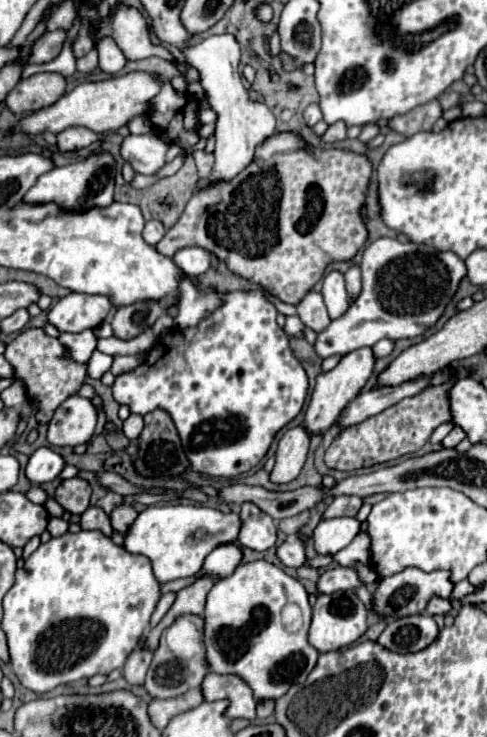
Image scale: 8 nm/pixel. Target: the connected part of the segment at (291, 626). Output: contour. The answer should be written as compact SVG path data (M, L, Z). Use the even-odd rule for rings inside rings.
M268 561L244 563L234 575L216 581L206 597L202 619L206 665L220 675L238 675L254 691L254 699L280 699L292 685L304 683L316 667L320 653L306 641L308 593L298 579ZM290 605L298 609L298 617L284 621L282 613Z

